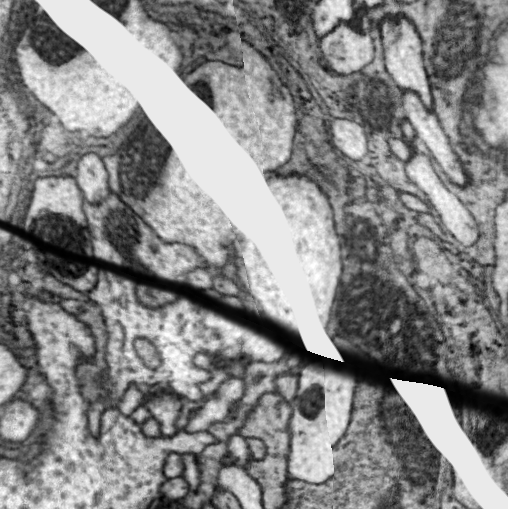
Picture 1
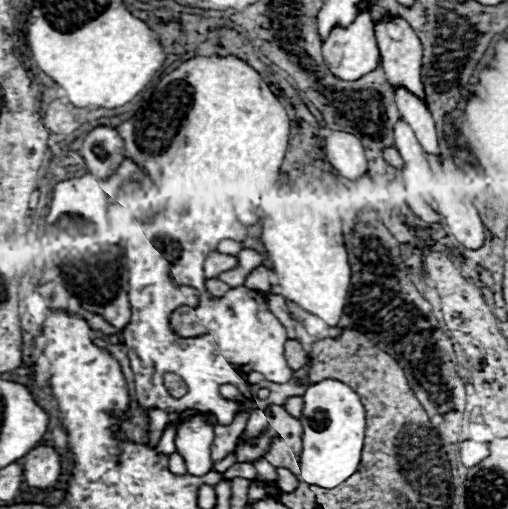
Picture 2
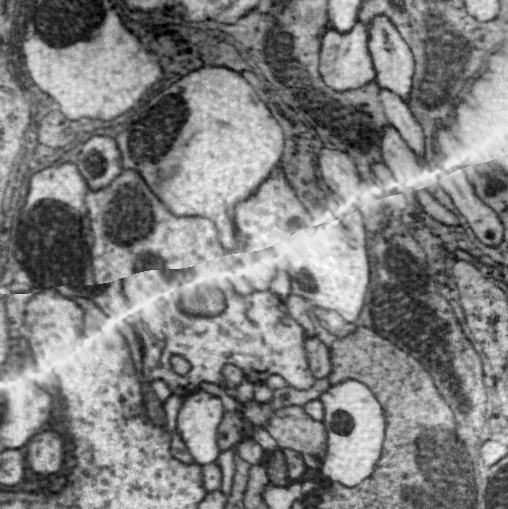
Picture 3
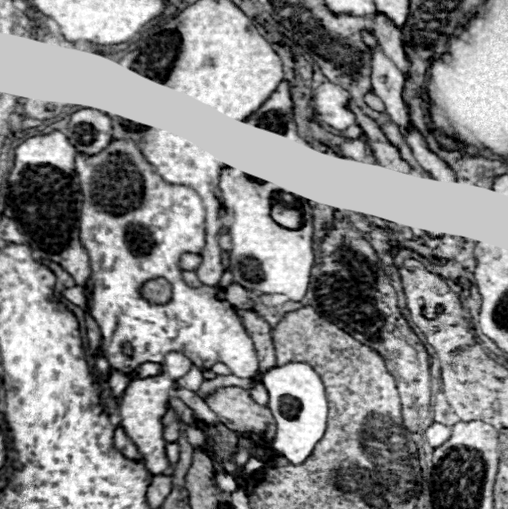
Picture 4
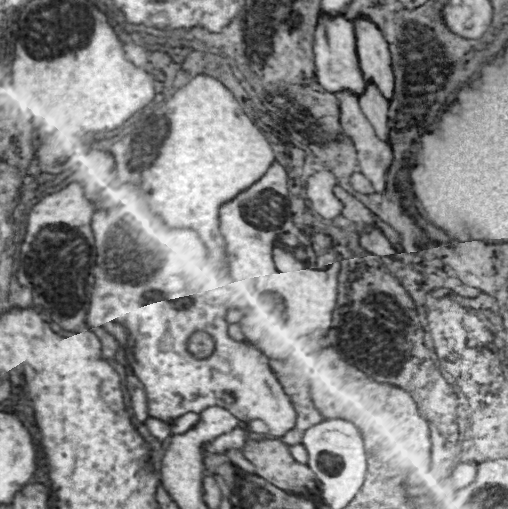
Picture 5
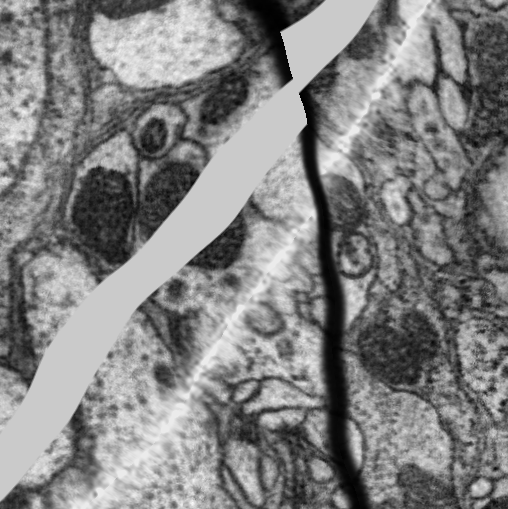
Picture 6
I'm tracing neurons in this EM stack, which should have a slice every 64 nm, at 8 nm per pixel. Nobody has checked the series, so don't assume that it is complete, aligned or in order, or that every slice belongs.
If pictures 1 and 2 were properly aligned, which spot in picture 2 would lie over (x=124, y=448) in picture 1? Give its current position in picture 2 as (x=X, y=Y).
(x=155, y=484)

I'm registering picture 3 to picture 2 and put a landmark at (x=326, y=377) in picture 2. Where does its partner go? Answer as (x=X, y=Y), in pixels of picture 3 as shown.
(x=349, y=381)

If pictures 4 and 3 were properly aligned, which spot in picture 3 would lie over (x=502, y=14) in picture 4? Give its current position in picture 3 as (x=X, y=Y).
(x=503, y=70)

